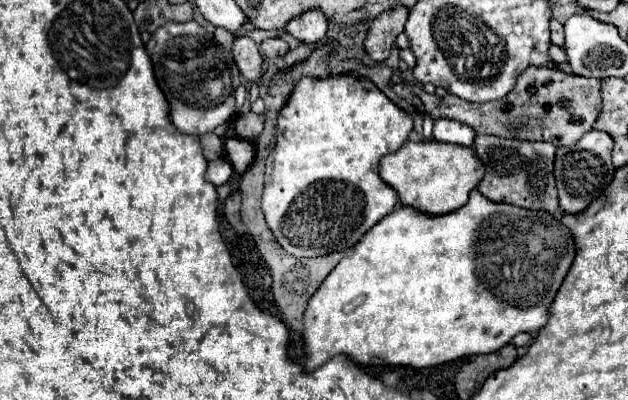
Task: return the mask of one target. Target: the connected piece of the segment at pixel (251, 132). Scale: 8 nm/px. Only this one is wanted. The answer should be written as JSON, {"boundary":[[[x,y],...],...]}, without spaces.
{"boundary":[[[247,112],[247,114],[241,114],[237,116],[235,120],[235,134],[243,140],[253,140],[257,138],[261,132],[263,132],[263,122],[265,122],[265,116],[263,114],[255,114],[255,112]]]}

